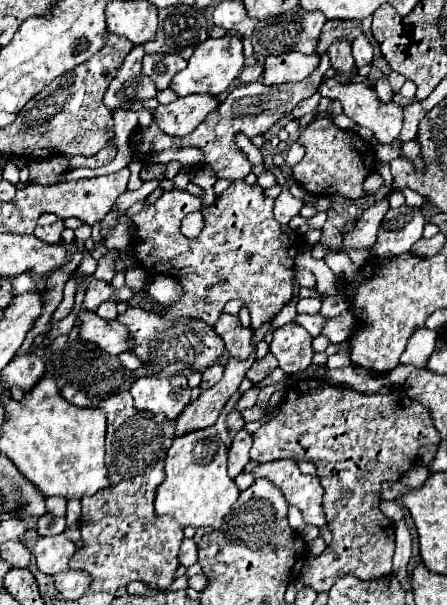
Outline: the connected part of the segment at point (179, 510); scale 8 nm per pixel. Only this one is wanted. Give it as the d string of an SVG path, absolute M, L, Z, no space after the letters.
M209 430L203 444L207 444L207 460L205 460L205 454L203 454L203 460L197 456L197 452L193 454L193 444L191 442L185 442L185 444L177 444L181 440L189 440L189 436L193 434L187 434L185 438L175 438L171 448L167 450L167 458L165 458L165 482L157 488L157 496L155 496L155 514L157 516L171 516L175 518L183 528L185 526L193 526L193 528L213 528L213 530L219 530L223 526L223 518L227 516L227 512L231 510L231 506L237 502L239 498L239 488L235 486L235 482L229 478L227 474L227 448L223 444L223 440L217 436L215 430Z

